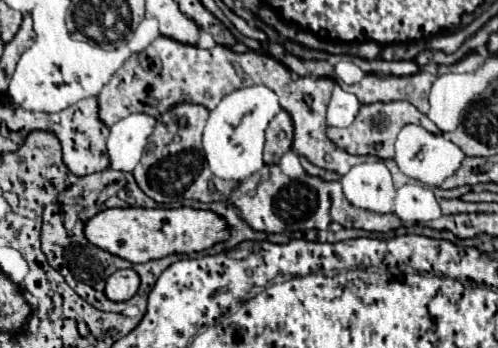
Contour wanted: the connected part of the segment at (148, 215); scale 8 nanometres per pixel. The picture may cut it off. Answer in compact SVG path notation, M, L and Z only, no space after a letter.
M109 208L93 216L85 224L85 236L91 244L121 256L129 262L149 262L169 254L191 254L211 248L215 242L227 240L229 228L215 212L193 208Z

